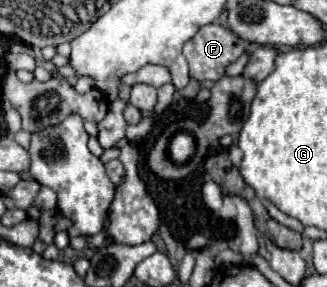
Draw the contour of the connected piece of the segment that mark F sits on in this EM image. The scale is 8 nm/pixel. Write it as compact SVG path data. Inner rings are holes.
M220 24L202 26L194 38L184 44L184 56L190 64L190 78L220 80L226 68L240 58L246 42Z

